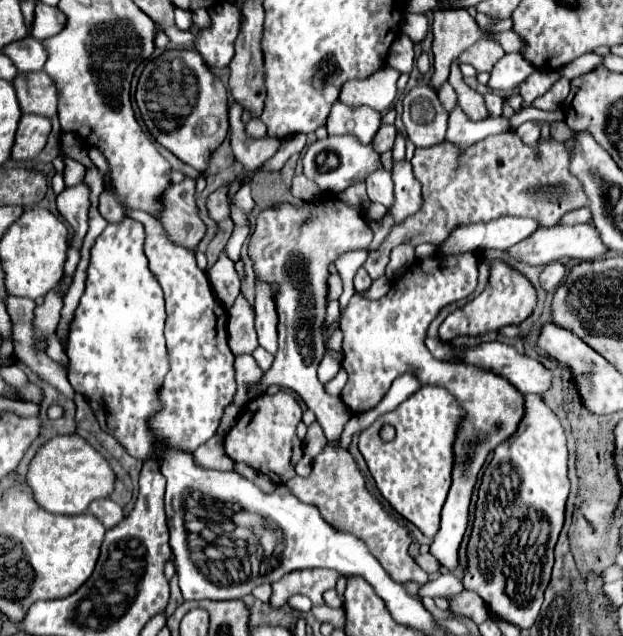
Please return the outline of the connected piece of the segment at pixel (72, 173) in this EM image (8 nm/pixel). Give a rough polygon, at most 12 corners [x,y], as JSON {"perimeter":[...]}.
{"perimeter":[[59,143],[59,156],[65,163],[65,185],[83,181],[83,165],[69,159]]}

